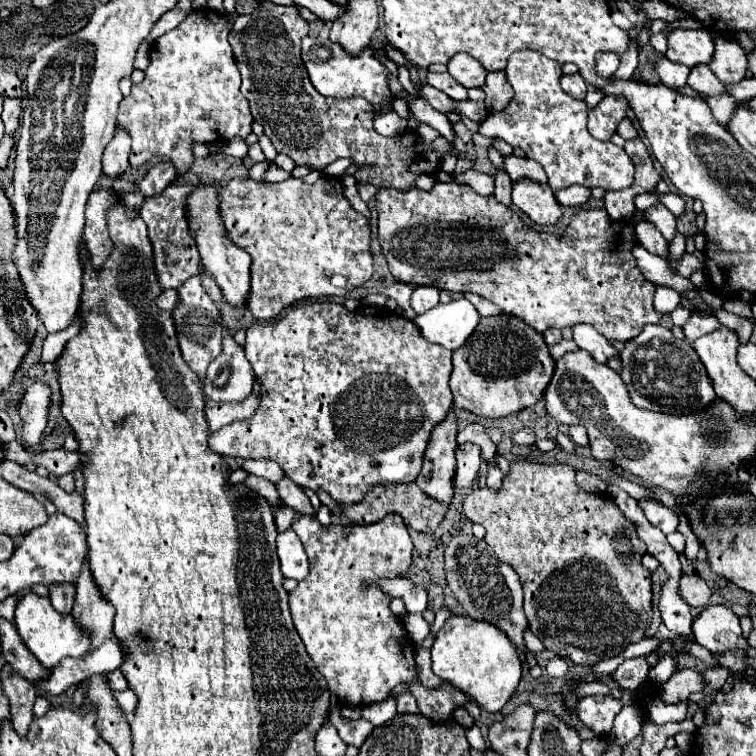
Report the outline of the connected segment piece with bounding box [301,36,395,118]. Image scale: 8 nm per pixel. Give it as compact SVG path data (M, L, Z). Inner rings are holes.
M305 36L303 46L301 46L301 58L305 62L305 68L309 72L309 78L315 86L317 92L323 96L333 96L333 98L353 98L361 96L367 102L373 104L373 116L381 116L385 112L393 112L393 102L395 94L389 90L387 80L393 78L387 70L387 66L377 58L377 50L371 46L365 46L359 54L349 54L339 42L331 42L329 38L313 38ZM385 102L385 104L381 104Z

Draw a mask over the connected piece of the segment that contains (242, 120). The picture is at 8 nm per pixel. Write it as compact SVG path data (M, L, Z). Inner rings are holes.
M193 10L175 30L163 34L157 44L151 48L151 62L145 70L145 80L131 88L131 94L121 100L117 122L125 126L133 138L129 162L133 168L145 166L153 158L167 158L175 164L177 176L185 176L191 162L193 152L191 146L195 142L211 144L221 142L233 136L247 138L251 134L253 116L249 110L247 98L239 92L241 74L237 70L231 46L229 46L229 32L239 12L231 12L229 16L217 14L215 10Z

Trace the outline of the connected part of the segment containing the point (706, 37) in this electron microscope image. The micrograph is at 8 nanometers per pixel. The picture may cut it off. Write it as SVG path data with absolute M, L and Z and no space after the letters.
M705 28L695 30L673 30L667 36L669 48L667 58L671 62L685 64L687 68L695 68L699 64L711 64L715 56L715 40L713 34Z

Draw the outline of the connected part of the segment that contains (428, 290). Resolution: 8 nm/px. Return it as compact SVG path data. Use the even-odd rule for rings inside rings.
M417 286L411 296L411 306L417 314L425 314L439 304L439 290L433 286Z

